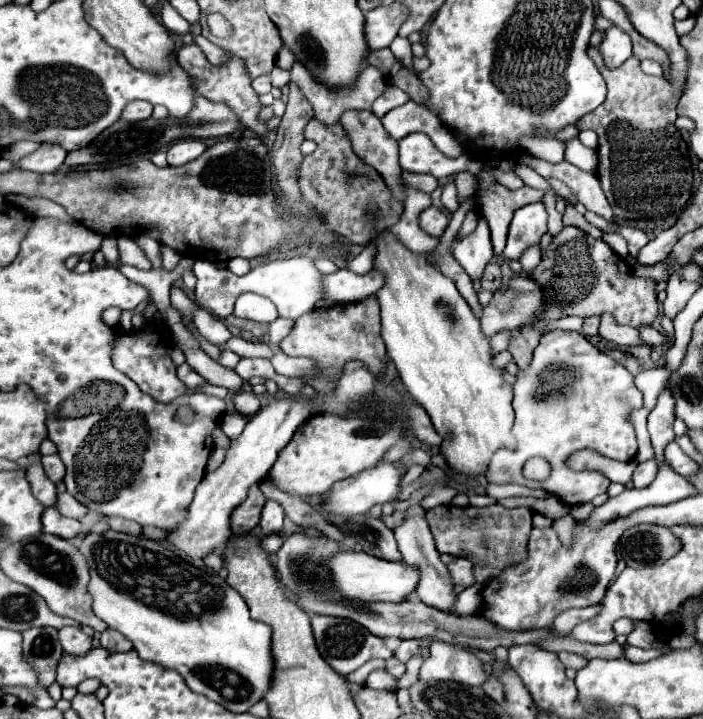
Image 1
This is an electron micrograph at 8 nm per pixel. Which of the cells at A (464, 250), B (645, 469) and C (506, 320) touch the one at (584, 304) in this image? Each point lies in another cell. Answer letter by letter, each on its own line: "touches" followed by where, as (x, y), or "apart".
A: apart
B: apart
C: touches (542, 303)

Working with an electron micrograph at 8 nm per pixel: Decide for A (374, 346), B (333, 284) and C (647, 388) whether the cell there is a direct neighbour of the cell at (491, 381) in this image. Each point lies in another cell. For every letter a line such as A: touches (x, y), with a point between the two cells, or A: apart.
A: touches (385, 347)
B: touches (383, 279)
C: apart

